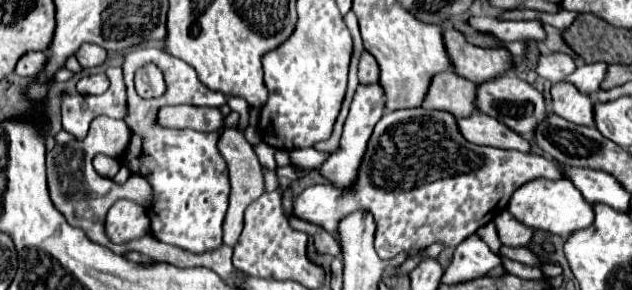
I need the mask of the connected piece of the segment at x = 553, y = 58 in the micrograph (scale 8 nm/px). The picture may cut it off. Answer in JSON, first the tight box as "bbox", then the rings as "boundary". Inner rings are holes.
{"bbox":[536,52,576,82],"boundary":[[[546,52],[540,56],[536,72],[550,80],[550,82],[562,82],[568,74],[572,74],[572,70],[576,68],[576,62],[568,56],[568,54],[560,54],[560,52]]]}

